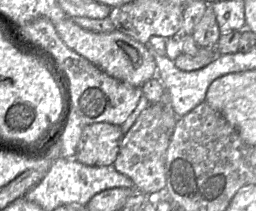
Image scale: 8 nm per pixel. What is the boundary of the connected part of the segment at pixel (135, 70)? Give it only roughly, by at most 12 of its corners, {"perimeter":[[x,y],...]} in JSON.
{"perimeter":[[53,24],[69,48],[135,87],[157,77],[154,57],[118,30]]}

